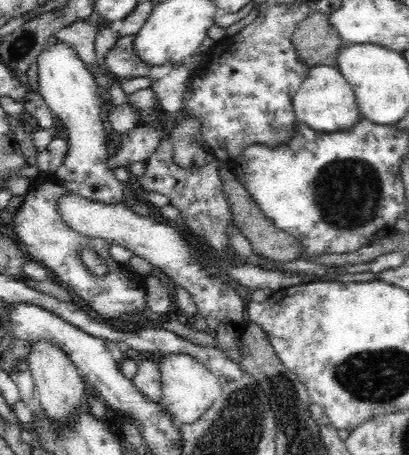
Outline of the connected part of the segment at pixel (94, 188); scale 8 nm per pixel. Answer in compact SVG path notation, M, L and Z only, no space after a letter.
M52 35L41 47L35 63L39 76L38 93L43 97L56 121L66 129L67 154L64 161L56 168L54 176L67 184L72 193L86 199L108 205L123 202L124 193L129 187L108 169L106 136L109 130L104 117L105 101L94 77L76 51Z

